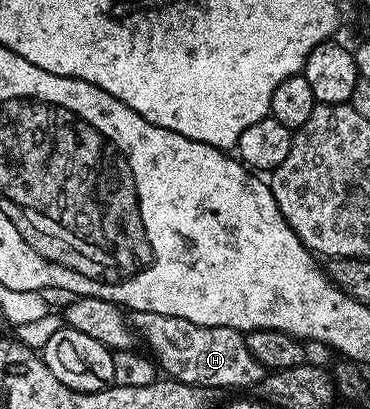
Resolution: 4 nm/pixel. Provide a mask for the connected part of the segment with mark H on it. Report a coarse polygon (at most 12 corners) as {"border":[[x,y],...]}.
{"border":[[134,313],[167,378],[257,386],[267,370],[239,330]]}

